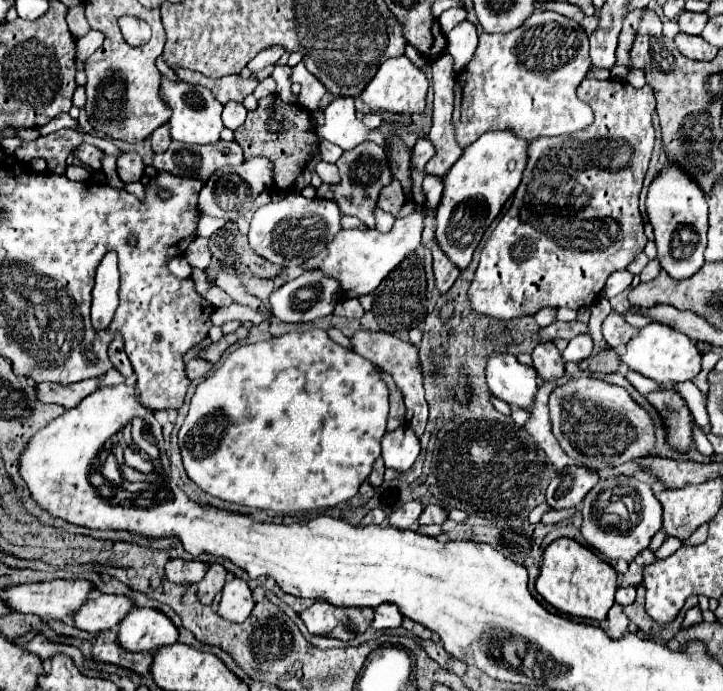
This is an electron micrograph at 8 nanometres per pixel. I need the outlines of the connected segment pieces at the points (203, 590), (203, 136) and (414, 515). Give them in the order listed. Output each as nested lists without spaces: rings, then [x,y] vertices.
[[[212,563],[208,567],[206,577],[198,583],[198,599],[204,605],[212,605],[214,603],[216,595],[222,591],[222,587],[226,583],[226,575],[228,575],[228,571],[220,563]]]
[[[162,77],[162,97],[172,107],[172,117],[168,121],[170,135],[174,141],[192,143],[192,145],[212,145],[220,141],[220,133],[224,129],[222,123],[222,105],[214,99],[214,95],[202,85],[190,85],[184,81],[168,81]]]
[[[408,501],[390,515],[390,525],[398,527],[398,529],[410,529],[412,523],[418,521],[422,511],[424,511],[422,501]]]

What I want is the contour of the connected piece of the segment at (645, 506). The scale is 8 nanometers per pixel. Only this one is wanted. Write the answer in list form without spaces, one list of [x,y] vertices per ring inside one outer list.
[[[620,475],[616,479],[600,481],[582,501],[582,535],[602,557],[632,561],[648,547],[652,535],[662,527],[662,505],[654,497],[652,487],[636,477]]]

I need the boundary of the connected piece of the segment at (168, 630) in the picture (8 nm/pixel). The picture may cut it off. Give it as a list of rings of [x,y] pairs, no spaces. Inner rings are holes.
[[[134,607],[120,625],[118,641],[128,651],[156,651],[178,641],[178,627],[158,609]]]

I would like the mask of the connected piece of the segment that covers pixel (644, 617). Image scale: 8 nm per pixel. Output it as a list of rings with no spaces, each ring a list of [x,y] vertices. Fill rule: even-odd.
[[[640,583],[638,587],[638,595],[636,595],[636,601],[628,607],[624,607],[624,613],[628,615],[630,621],[634,621],[638,625],[638,629],[642,631],[650,631],[652,629],[652,619],[648,617],[646,609],[644,609],[644,583]]]

